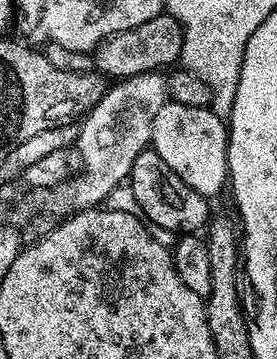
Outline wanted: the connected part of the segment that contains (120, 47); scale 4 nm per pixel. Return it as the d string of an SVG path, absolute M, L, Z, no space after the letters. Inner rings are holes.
M156 16L151 18L151 22L143 22L143 26L131 26L131 30L123 30L105 37L91 53L93 67L100 75L114 81L126 80L135 74L172 69L180 61L184 33L181 23L174 16Z

